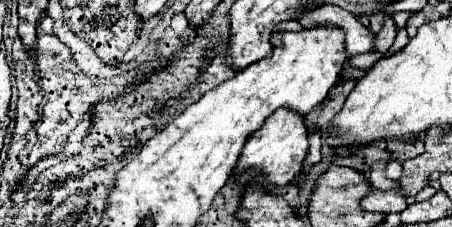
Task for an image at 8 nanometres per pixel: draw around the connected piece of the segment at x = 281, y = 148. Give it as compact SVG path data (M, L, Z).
M278 109L270 115L270 119L266 119L266 123L258 131L254 131L248 137L246 147L242 149L242 155L236 165L236 177L240 177L248 169L258 169L262 171L262 177L268 181L268 185L276 187L288 185L302 171L302 161L306 153L308 153L308 131L304 125L304 117L294 115L292 111Z

